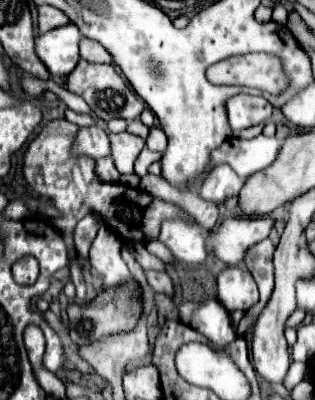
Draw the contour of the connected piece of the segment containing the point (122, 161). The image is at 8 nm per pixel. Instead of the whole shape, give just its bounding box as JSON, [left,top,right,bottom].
[96,119,144,173]

